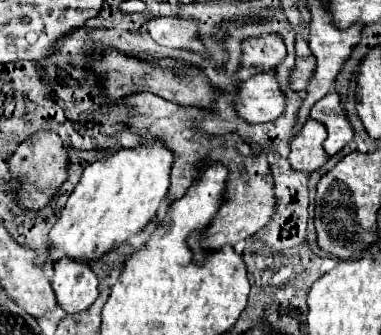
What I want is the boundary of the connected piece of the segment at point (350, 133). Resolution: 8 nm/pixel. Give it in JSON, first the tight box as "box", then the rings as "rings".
{"box":[310,91,354,157],"rings":[[[334,91],[328,93],[324,99],[320,99],[320,103],[312,107],[310,117],[316,121],[322,121],[328,131],[328,137],[324,141],[324,151],[330,157],[336,155],[354,137],[354,129],[340,105],[340,97]]]}

